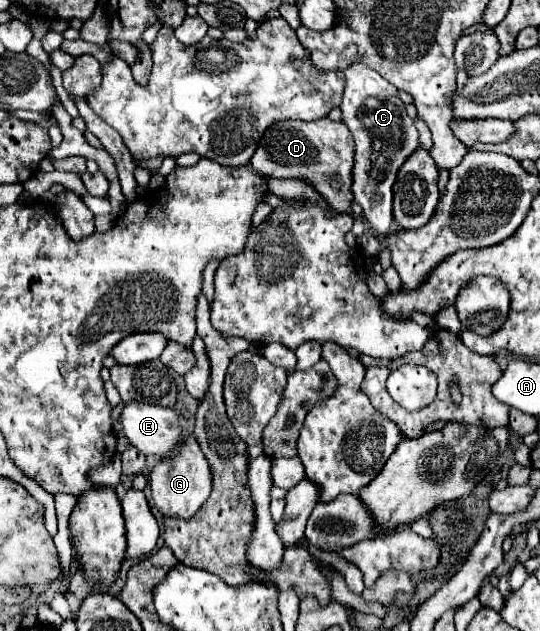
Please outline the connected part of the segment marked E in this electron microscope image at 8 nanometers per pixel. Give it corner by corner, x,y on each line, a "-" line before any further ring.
143,401
123,403
121,425
131,445
145,455
167,457
181,443
179,417
173,409

